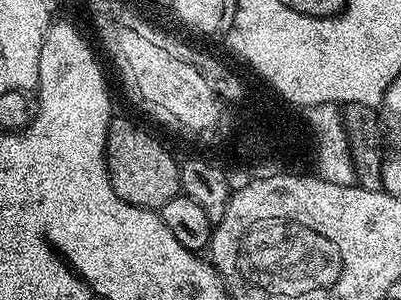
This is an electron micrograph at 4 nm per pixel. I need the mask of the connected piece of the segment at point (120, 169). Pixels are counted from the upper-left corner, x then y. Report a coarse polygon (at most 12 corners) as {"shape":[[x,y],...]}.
{"shape":[[112,117],[107,174],[123,202],[158,211],[180,163],[131,118]]}

